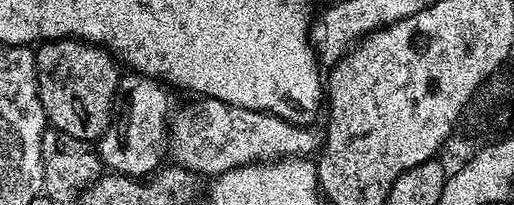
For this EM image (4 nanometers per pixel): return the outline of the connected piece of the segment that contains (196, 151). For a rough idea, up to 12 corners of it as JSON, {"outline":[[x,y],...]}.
{"outline":[[213,97],[171,114],[166,153],[197,175],[307,158],[315,128]]}

